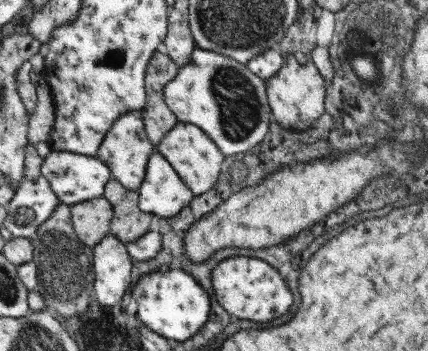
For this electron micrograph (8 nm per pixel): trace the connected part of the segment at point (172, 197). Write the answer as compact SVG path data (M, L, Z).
M155 150L150 156L146 165L146 176L142 181L140 189L137 191L139 196L138 206L140 210L162 218L172 218L176 216L184 206L190 204L190 200L195 194L189 190L184 181L178 176L178 173L172 168L172 165L164 158L162 153Z

